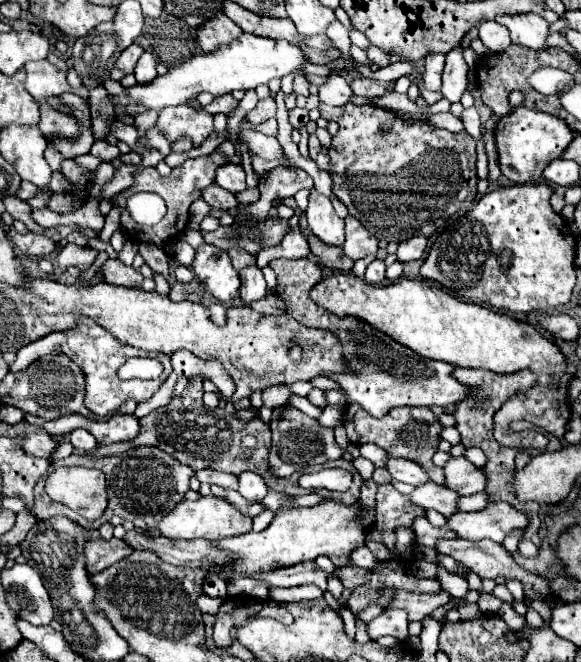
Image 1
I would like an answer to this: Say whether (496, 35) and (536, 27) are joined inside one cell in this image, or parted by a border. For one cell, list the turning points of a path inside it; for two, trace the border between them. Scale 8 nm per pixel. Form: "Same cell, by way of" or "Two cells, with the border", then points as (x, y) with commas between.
Two cells, with the border (495, 20), (496, 22), (498, 22), (498, 24), (505, 26), (509, 30), (511, 43)

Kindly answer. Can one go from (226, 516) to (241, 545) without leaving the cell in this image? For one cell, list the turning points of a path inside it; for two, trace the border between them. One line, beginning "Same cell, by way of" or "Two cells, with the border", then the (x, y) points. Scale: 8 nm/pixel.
Two cells, with the border (213, 542), (221, 539), (228, 539), (229, 537), (241, 536), (245, 533), (252, 531)

